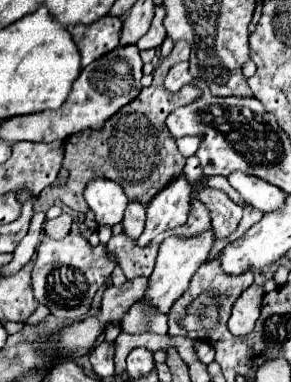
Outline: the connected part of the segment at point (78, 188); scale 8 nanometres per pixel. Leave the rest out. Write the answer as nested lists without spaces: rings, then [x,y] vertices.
[[[184,40],[175,42],[171,54],[162,60],[160,66],[154,70],[152,86],[144,88],[134,102],[126,104],[118,114],[114,114],[104,124],[102,130],[92,130],[92,132],[84,130],[84,132],[70,136],[64,142],[62,166],[68,168],[68,172],[70,172],[68,182],[66,182],[66,186],[45,188],[34,200],[34,211],[44,210],[46,212],[56,200],[59,200],[76,212],[84,212],[86,182],[90,182],[90,178],[100,178],[100,176],[120,184],[124,194],[128,196],[128,200],[140,202],[146,208],[146,202],[150,202],[150,198],[154,198],[154,194],[158,194],[158,190],[162,190],[162,186],[166,186],[166,182],[172,182],[174,178],[178,178],[178,174],[182,174],[182,166],[184,166],[186,158],[178,152],[176,140],[166,130],[164,120],[172,110],[198,100],[202,91],[197,86],[189,84],[176,94],[172,94],[172,92],[164,90],[162,82],[164,82],[166,72],[172,66],[182,60],[189,60],[190,51],[191,46],[188,42]]]

